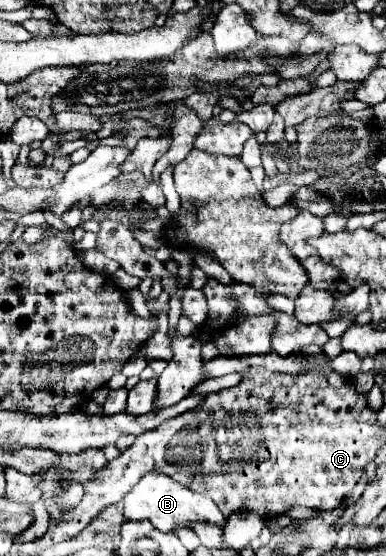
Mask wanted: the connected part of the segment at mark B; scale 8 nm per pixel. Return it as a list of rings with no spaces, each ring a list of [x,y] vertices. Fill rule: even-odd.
[[[151,471],[143,475],[139,479],[139,491],[129,491],[121,503],[123,503],[125,519],[129,521],[149,519],[163,533],[175,533],[177,529],[191,527],[191,523],[195,521],[203,521],[203,523],[219,525],[219,527],[225,527],[225,521],[227,521],[217,509],[217,505],[213,503],[213,499],[187,489],[185,485],[177,483],[173,477],[159,471]]]

